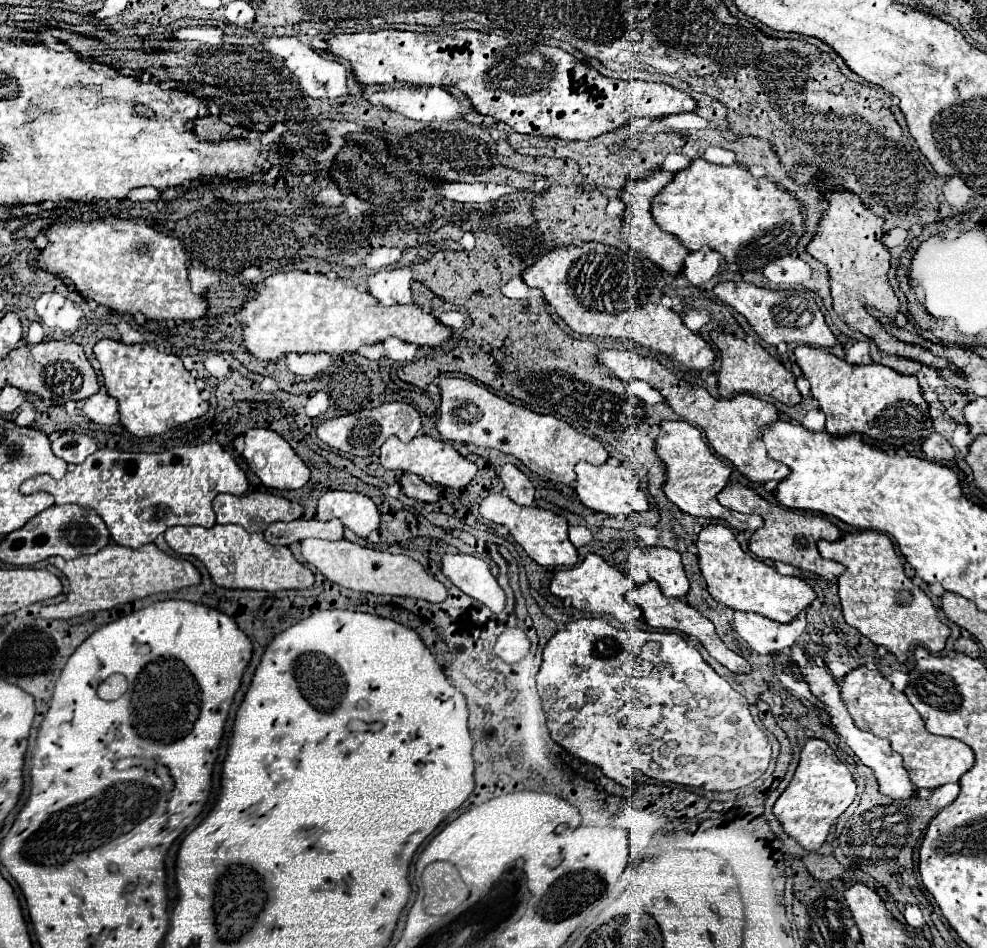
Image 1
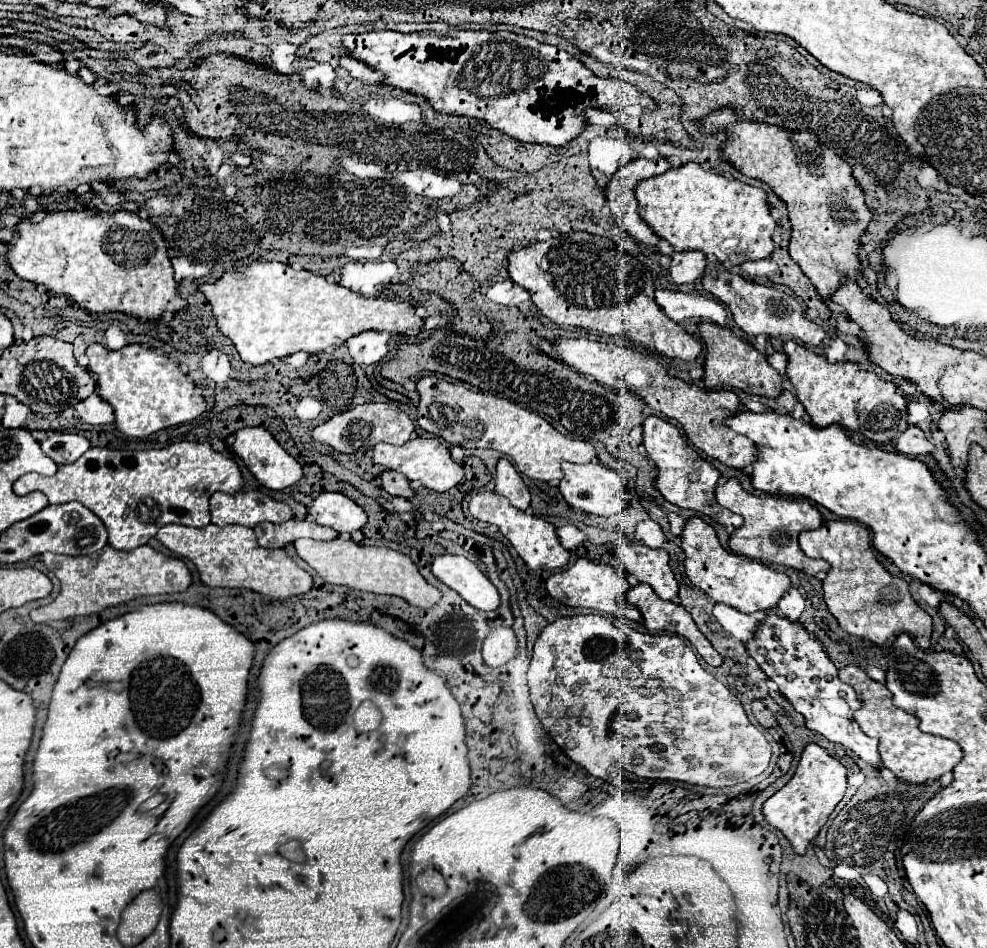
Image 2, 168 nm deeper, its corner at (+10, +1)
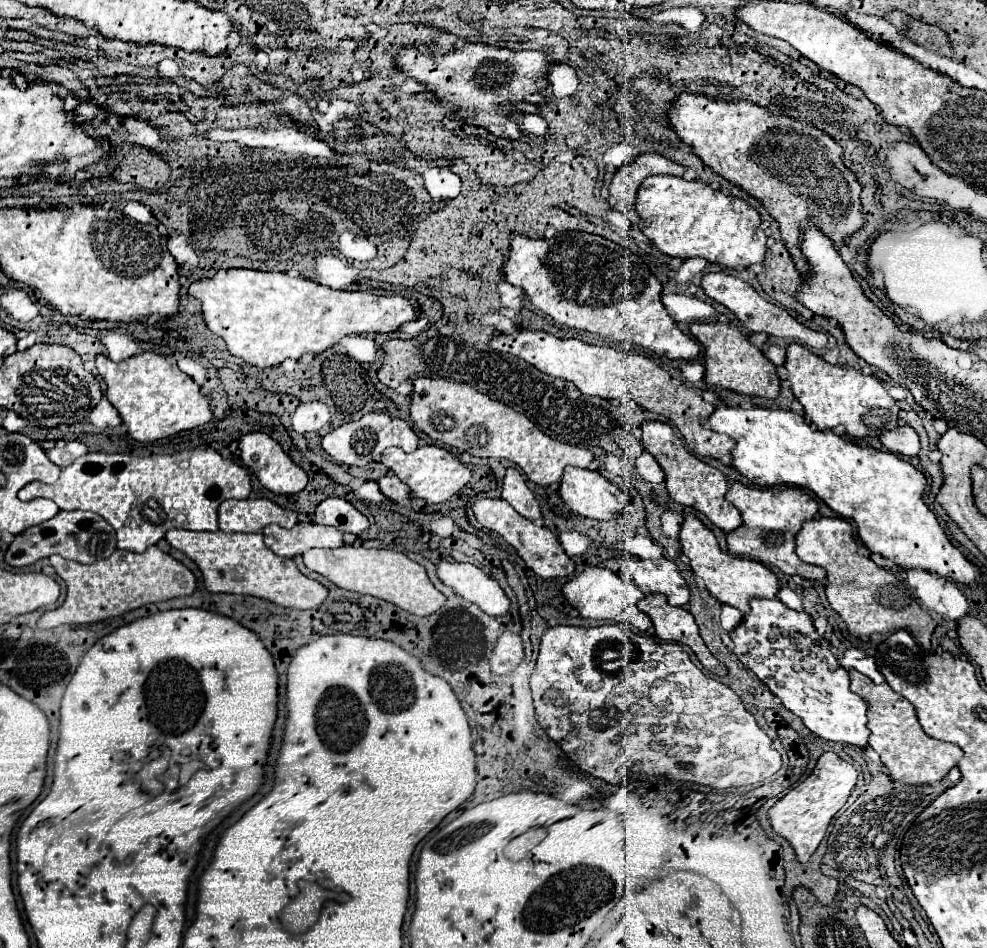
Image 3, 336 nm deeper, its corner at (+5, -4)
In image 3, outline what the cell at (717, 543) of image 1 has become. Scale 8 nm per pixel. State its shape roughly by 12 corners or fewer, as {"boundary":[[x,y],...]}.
{"boundary":[[693,514],[679,532],[695,576],[723,604],[751,598],[781,588],[765,564],[721,552]]}

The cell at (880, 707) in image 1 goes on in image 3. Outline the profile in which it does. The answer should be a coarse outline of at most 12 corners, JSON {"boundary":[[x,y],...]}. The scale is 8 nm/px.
{"boundary":[[849,670],[869,746],[891,780],[932,784],[963,756],[927,736],[909,700]]}

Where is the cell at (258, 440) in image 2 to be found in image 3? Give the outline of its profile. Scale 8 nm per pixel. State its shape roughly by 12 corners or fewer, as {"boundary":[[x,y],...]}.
{"boundary":[[263,432],[239,440],[241,460],[275,494],[297,494],[307,474]]}

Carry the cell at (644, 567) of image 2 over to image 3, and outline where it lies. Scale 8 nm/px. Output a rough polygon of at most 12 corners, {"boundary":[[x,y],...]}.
{"boundary":[[627,562],[645,594],[663,594],[671,606],[689,602],[689,588],[675,562]]}

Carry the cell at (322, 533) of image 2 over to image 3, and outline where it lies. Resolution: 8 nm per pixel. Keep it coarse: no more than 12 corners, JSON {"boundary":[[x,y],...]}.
{"boundary":[[315,522],[269,524],[265,544],[283,558],[343,546],[341,532]]}

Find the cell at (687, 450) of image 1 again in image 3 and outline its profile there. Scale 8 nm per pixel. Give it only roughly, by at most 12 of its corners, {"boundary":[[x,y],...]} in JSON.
{"boundary":[[641,424],[643,448],[677,504],[723,532],[741,526],[727,480],[687,452],[669,424]]}

